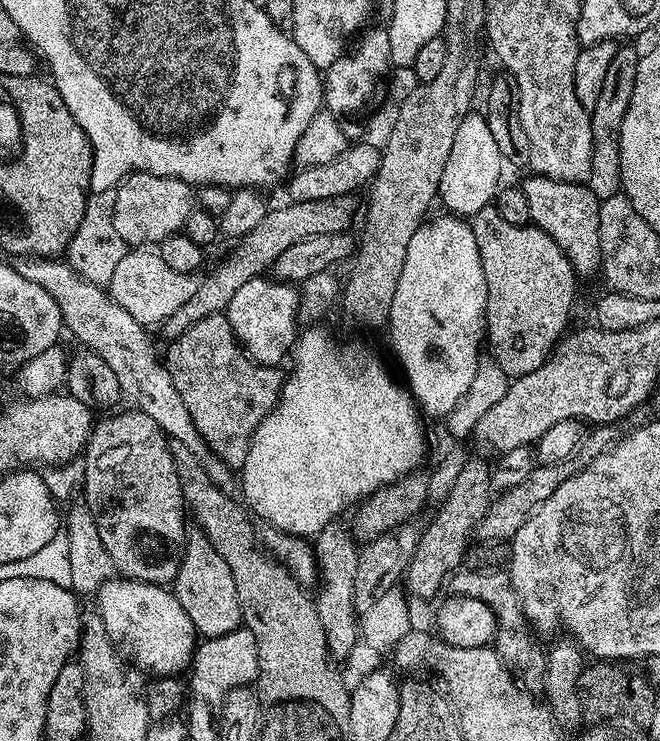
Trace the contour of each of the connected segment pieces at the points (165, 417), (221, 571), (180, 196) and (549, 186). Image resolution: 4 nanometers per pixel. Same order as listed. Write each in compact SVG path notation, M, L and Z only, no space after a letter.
M32 258L25 264L28 265L23 265L24 276L42 286L58 302L63 327L67 331L69 328L84 343L81 345L87 351L98 354L98 358L102 358L102 362L106 362L106 366L110 366L110 370L114 370L121 393L127 399L129 396L136 403L133 405L139 411L150 414L150 418L154 418L154 422L158 422L158 426L164 431L165 436L178 442L186 442L186 446L190 446L190 450L194 450L198 454L203 453L206 443L195 426L190 410L186 408L186 402L182 400L182 394L178 394L178 386L174 386L174 378L170 378L167 363L162 359L161 353L160 356L156 353L156 348L152 345L151 338L148 337L149 329L134 318L130 318L130 314L126 314L126 310L122 310L122 306L118 306L118 302L114 302L111 295L101 285L83 280L68 263L61 262L56 258Z
M196 534L189 539L184 551L184 560L174 581L174 591L180 605L196 627L201 637L230 634L241 627L240 603L238 590L234 590L234 574L230 574L230 566L222 562L222 554L210 546L203 534Z
M133 172L116 185L110 207L114 230L122 234L125 245L158 246L166 237L177 235L183 229L186 218L190 218L194 211L194 188L173 176Z
M529 175L529 180L522 184L526 198L530 202L530 221L540 228L566 254L570 266L577 277L592 276L601 271L602 238L600 237L600 202L601 200L589 190L587 183L571 184L565 180L552 180L548 176Z

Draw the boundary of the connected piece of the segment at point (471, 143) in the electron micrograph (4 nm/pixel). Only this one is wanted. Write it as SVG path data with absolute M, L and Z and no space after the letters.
M471 112L462 120L458 131L454 134L454 143L446 160L439 184L440 202L448 207L451 213L459 216L473 216L478 210L489 207L499 193L502 181L504 159L498 148L498 142L491 133L487 117Z

